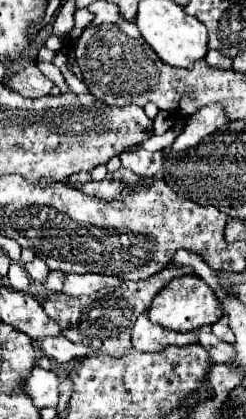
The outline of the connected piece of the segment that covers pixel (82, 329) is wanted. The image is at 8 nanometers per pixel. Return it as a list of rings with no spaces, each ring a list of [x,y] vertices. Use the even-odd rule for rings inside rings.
[[[165,267],[157,275],[151,275],[145,281],[125,281],[119,289],[105,289],[93,295],[81,295],[81,297],[69,297],[65,293],[51,293],[43,301],[43,311],[53,317],[63,337],[67,337],[73,343],[83,343],[93,349],[103,349],[111,355],[123,355],[125,349],[131,347],[131,329],[135,319],[145,313],[153,301],[153,297],[175,277],[181,277],[183,273],[193,273],[191,269],[177,269],[177,267]]]

